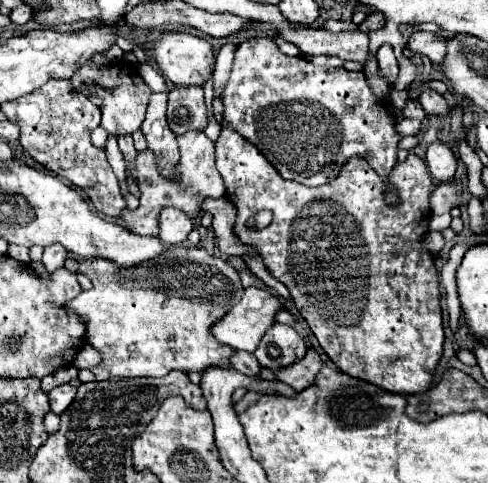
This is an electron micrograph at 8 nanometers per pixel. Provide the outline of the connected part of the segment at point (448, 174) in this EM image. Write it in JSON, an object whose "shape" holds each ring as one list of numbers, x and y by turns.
{"shape":[[439,141,431,143,427,149,427,155,425,155,425,161,427,161,427,169,429,169,431,177,435,177,439,181,453,179,455,169,457,169,457,159,447,145,443,145]]}

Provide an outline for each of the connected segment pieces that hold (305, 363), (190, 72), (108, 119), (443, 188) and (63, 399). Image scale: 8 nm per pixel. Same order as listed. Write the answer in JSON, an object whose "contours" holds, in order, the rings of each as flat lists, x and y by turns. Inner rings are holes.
{"contours":[[[309,349,301,361,295,361,293,365,287,365,285,369,271,369,271,371,273,371,275,379,279,379,279,381,287,383,289,387,301,391,313,383,321,365,323,363,321,363,319,355,313,349]],[[159,31,151,43,151,55,159,71,175,85,203,85,213,69,213,47,209,41,187,31]],[[87,61,81,67,81,71,77,69,77,73,73,73,73,77,69,81,77,93,93,95,103,101,101,127,109,135,125,135,125,133,133,133,141,127,141,123,145,119,145,109,147,109,151,89,143,83,141,75,137,73,137,69,133,65,117,63,117,65,97,67,93,61]],[[443,183,443,185,437,185,435,191,431,193,431,213,433,215,443,215,443,213,449,213,451,207,459,205,461,199,459,199,459,193,461,193,461,187,455,185,455,183]],[[69,383,51,389,51,391,49,391,51,411,57,413,57,415,61,415,61,413,71,405,71,401,75,399,75,391,77,391,77,389,75,389,73,385,69,385]]]}

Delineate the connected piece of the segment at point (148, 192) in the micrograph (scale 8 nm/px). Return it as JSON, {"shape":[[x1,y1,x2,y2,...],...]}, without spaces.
{"shape":[[189,131,177,137,179,143,179,163,173,169,171,177,163,177,157,169,157,157,151,149,139,151,133,165,127,165,127,173,135,179,139,191,141,191,141,203,137,211,123,209,119,219,125,223,125,227,137,235,159,235,159,213,165,207,181,209,187,217,197,217,201,213,201,203,205,199,219,199,225,197,225,185,223,179,215,167,215,147,213,141,205,133]]}

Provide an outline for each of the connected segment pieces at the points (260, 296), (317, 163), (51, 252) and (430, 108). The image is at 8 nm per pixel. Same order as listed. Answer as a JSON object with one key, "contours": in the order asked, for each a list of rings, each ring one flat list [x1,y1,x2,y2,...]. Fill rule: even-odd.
{"contours":[[[247,287,243,291,241,301,229,313,225,313,219,321,215,321,211,325,211,333,219,343,225,343,233,349,243,349,243,351,253,353,255,347,259,345,263,333,267,331,267,327,275,323,273,317,275,317,277,309,281,309,281,303,273,295,269,295,267,291,257,289,257,287]],[[269,37,247,39,237,47,229,81,221,93,221,101,225,125,253,143,265,155,265,159,271,161,271,165,283,179,319,187,333,181,339,175,341,167,355,155,363,157,381,177,387,177,397,163,397,143,401,135,397,135,395,131,391,109,387,115,387,107,375,99,361,71,347,71,343,67,317,69,303,57,289,57,281,53,275,41]],[[49,245,45,247,45,253,43,253,43,265,49,273,53,273,59,267,63,267,65,257,67,257,67,251,63,245]],[[425,89,421,95,419,95,419,103,423,105,423,109,427,113,433,113,433,115,445,115,451,107,447,105,447,101,443,97,439,97,437,91,433,89]]]}

